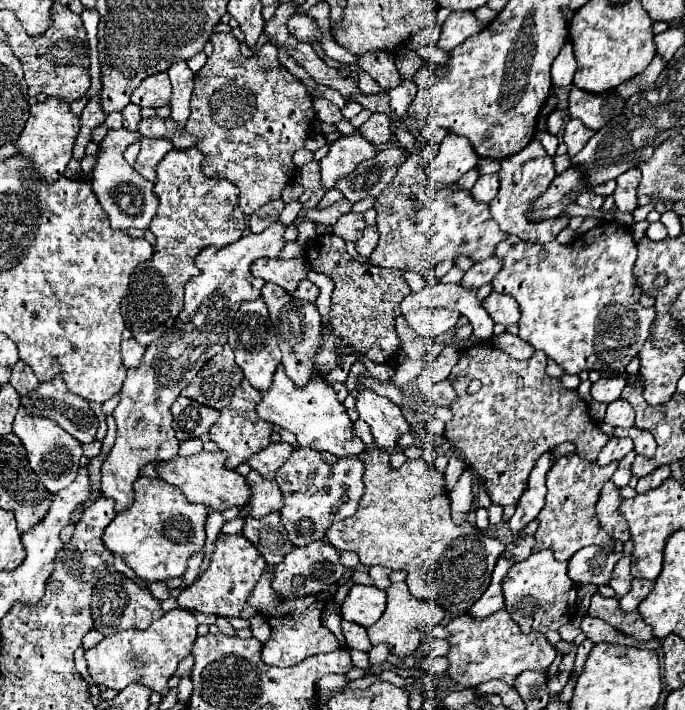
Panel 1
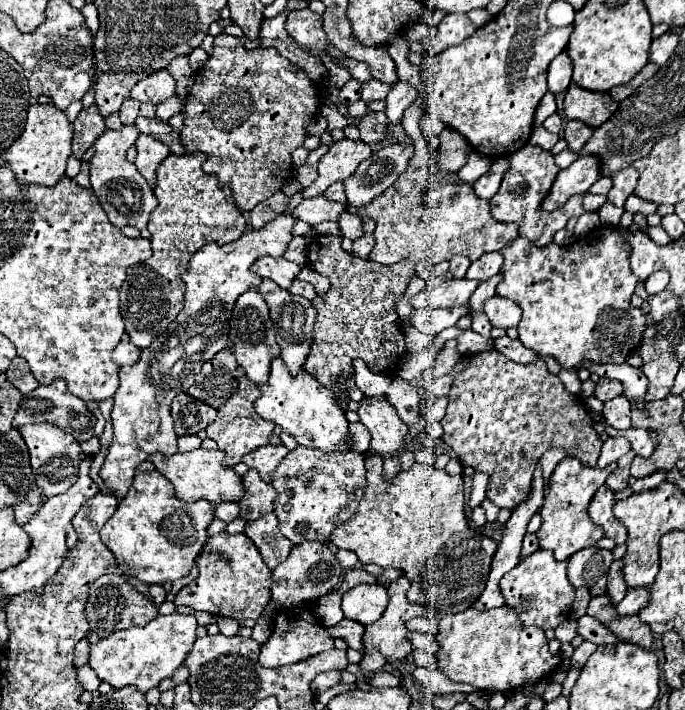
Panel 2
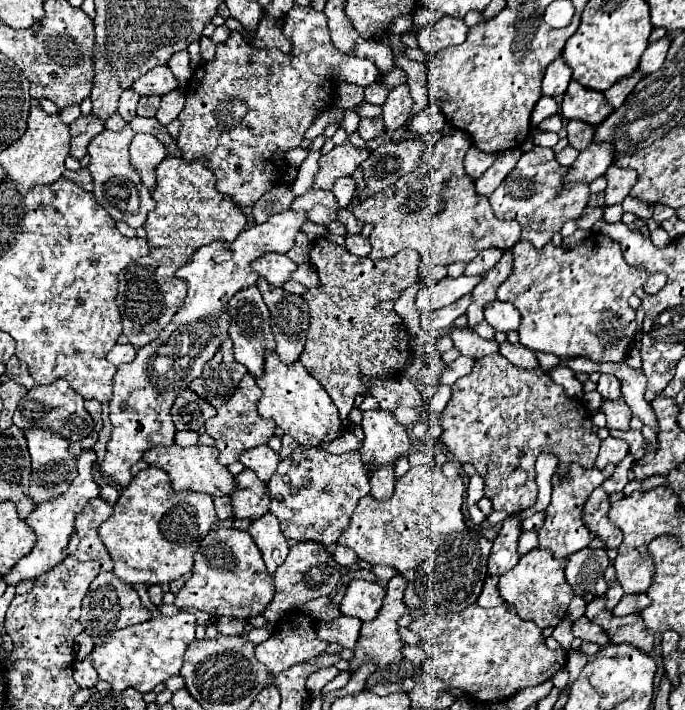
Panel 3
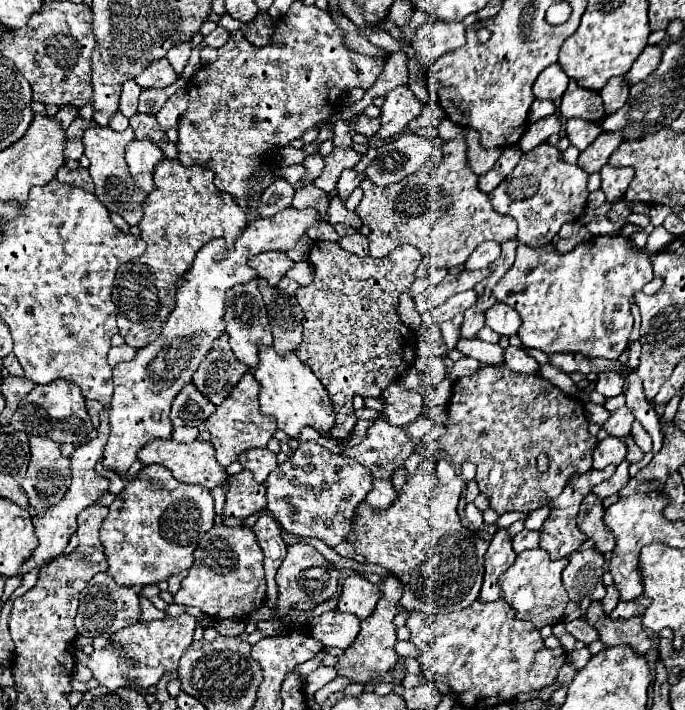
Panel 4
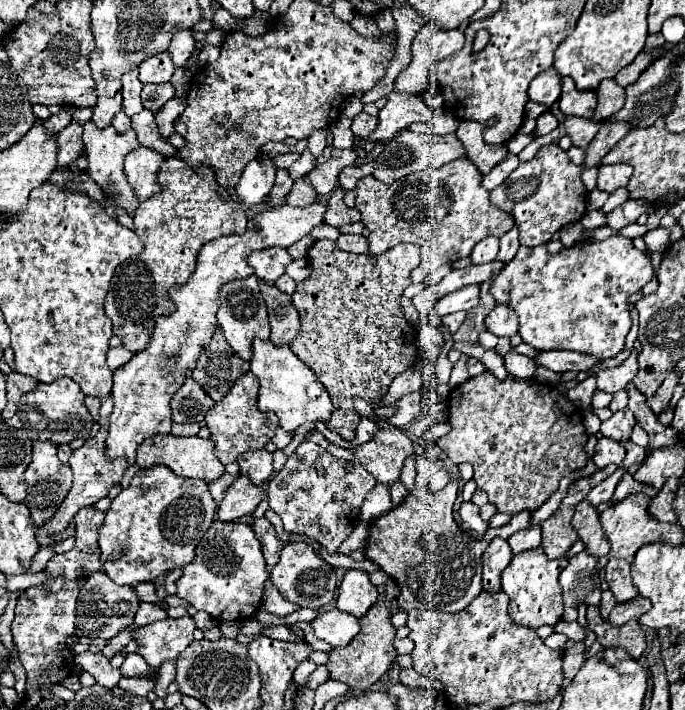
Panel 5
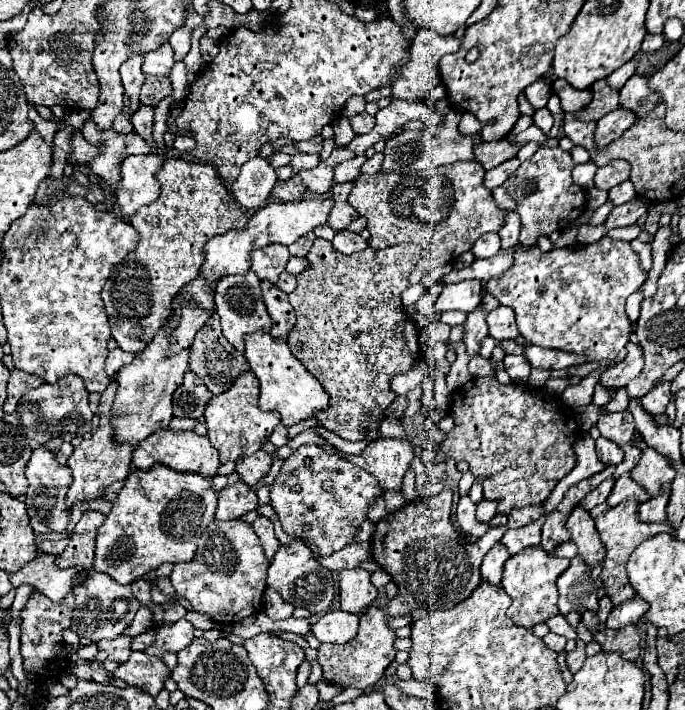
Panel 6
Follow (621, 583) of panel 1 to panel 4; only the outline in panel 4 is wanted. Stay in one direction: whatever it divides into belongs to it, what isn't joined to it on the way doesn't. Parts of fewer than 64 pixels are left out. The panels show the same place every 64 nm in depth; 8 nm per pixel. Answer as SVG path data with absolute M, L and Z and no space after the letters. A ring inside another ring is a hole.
M612 584L612 586L608 586L608 594L606 594L606 596L604 596L604 600L602 600L604 612L606 612L606 614L610 614L610 612L616 608L618 600L620 600L620 594L618 594L616 586L614 586L614 584Z

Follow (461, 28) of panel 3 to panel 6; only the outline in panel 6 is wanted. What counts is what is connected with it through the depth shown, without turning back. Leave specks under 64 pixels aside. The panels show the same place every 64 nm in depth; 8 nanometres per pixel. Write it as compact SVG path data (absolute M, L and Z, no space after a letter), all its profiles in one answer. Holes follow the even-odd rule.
M420 28L412 40L410 46L410 62L402 68L398 80L392 84L392 98L402 98L402 100L426 100L428 92L432 86L436 86L440 82L440 74L438 74L438 62L442 56L446 54L454 54L458 52L462 40L458 36L440 36L438 32L432 32L430 28Z

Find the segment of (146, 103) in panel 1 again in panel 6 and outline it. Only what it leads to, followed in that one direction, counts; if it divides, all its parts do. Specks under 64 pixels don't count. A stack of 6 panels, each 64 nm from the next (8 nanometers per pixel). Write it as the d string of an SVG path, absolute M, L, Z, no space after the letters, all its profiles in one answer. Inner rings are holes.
M166 42L158 50L148 52L144 56L142 72L146 76L168 76L172 66L174 66L174 52L172 52L172 46Z

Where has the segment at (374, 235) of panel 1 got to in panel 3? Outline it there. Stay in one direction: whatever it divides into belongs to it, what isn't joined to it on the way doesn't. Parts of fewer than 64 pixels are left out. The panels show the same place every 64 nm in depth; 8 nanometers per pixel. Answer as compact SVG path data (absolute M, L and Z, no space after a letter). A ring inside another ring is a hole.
M362 234L346 236L346 250L352 252L354 256L368 256L370 254L370 242Z

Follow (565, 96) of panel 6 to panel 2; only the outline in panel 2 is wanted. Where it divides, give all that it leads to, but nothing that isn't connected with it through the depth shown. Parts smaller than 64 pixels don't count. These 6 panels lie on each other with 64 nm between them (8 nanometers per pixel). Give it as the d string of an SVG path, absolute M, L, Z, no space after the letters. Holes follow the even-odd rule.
M574 82L570 84L564 98L564 114L568 118L582 120L590 128L598 128L600 124L604 124L616 110L618 102L614 102L608 92L590 92Z

